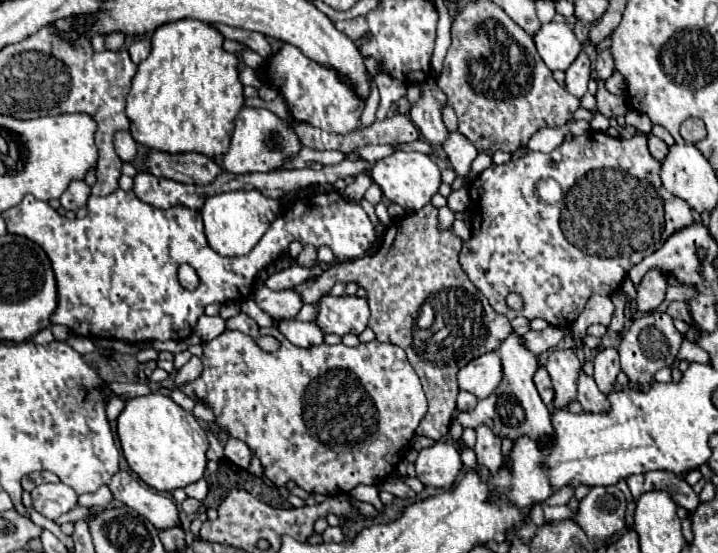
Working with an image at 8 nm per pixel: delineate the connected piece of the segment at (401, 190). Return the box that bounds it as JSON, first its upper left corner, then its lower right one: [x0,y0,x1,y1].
[370,150,440,214]

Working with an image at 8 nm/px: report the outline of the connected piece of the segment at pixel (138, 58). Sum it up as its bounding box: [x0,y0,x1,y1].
[128,38,150,64]

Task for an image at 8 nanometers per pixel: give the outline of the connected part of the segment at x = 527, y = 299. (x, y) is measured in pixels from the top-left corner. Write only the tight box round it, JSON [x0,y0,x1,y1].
[460,130,694,328]

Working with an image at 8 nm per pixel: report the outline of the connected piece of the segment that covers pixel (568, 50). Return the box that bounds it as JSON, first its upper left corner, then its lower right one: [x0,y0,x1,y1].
[536,22,582,70]

